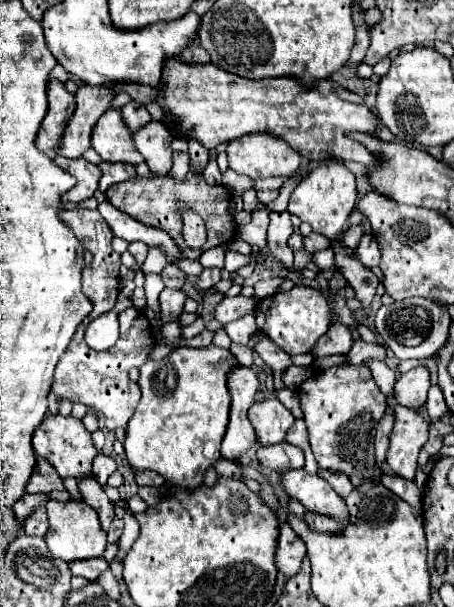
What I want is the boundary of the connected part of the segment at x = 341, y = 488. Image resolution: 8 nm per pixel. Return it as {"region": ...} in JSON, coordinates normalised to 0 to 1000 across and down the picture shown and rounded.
{"region":[[[700,774],[700,784],[714,787],[714,791],[722,791],[749,820],[762,820],[762,817],[771,814],[771,804],[775,804],[775,801],[771,801],[771,791],[767,791],[753,778],[718,778],[718,774]]]}

